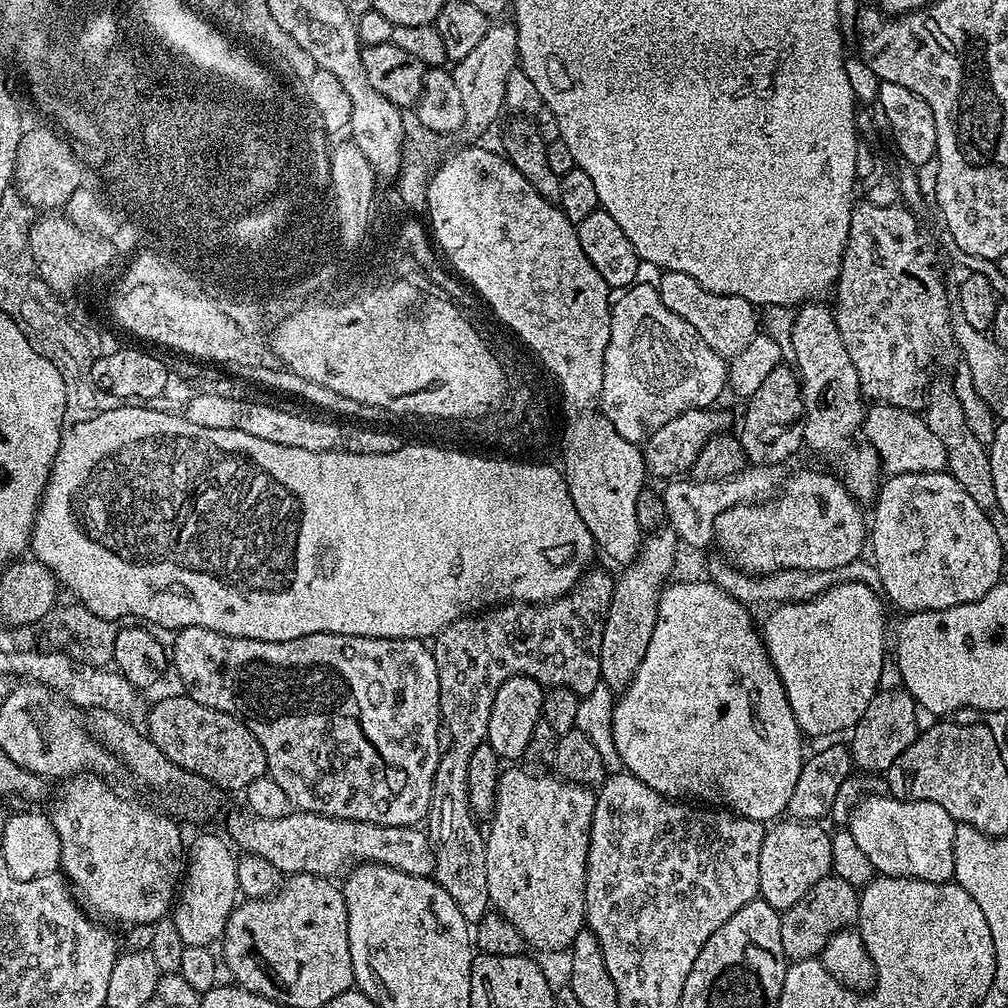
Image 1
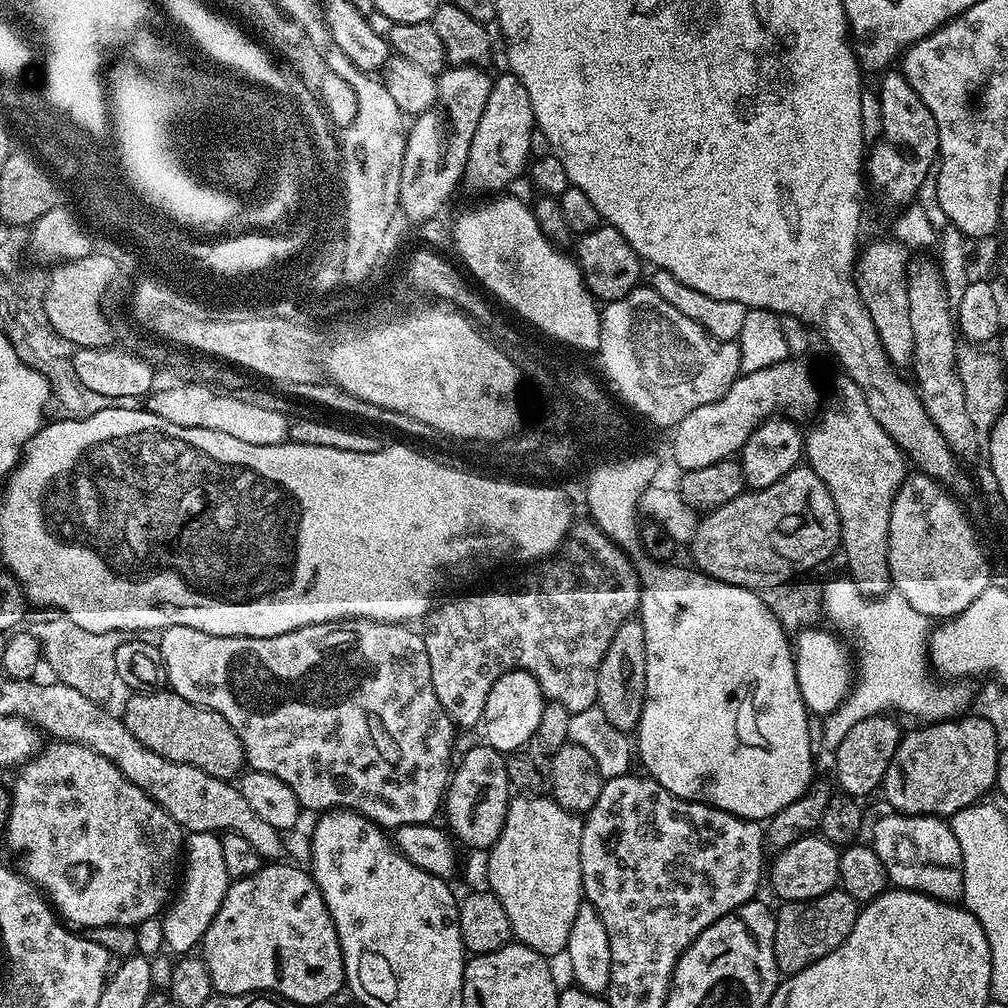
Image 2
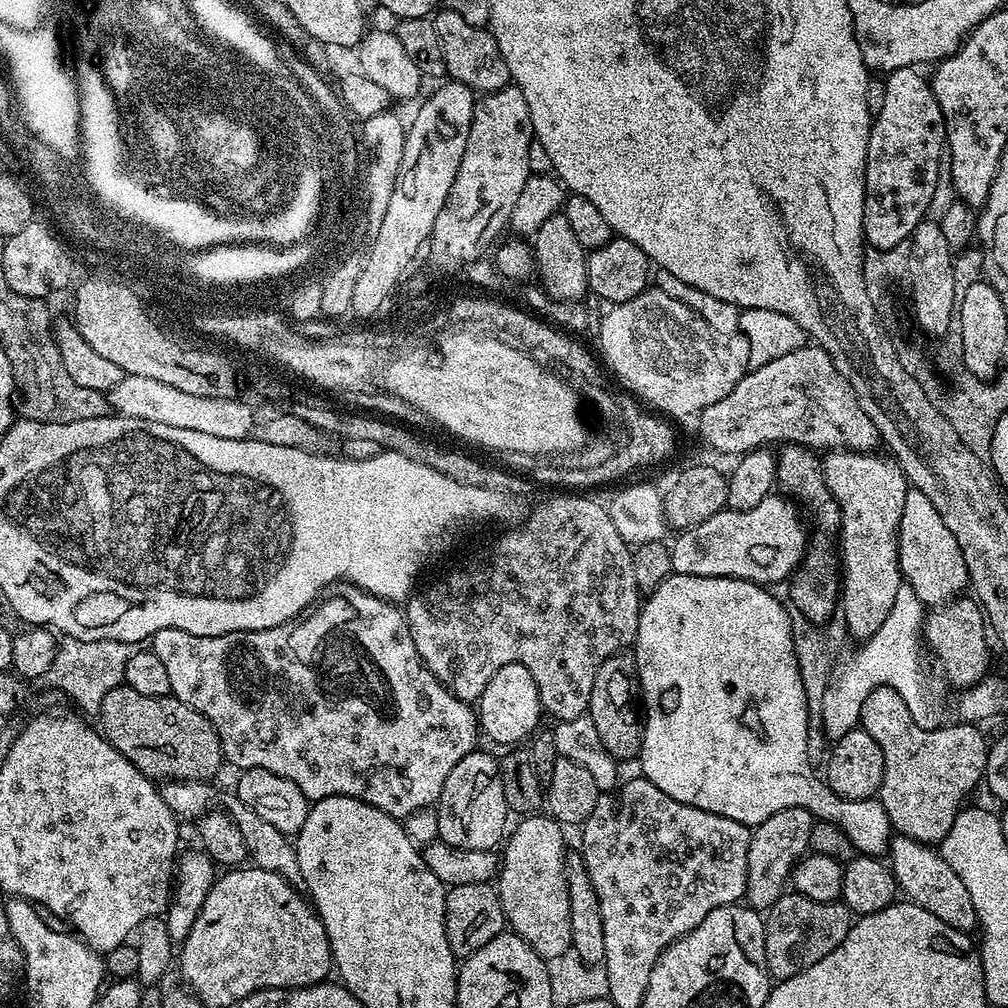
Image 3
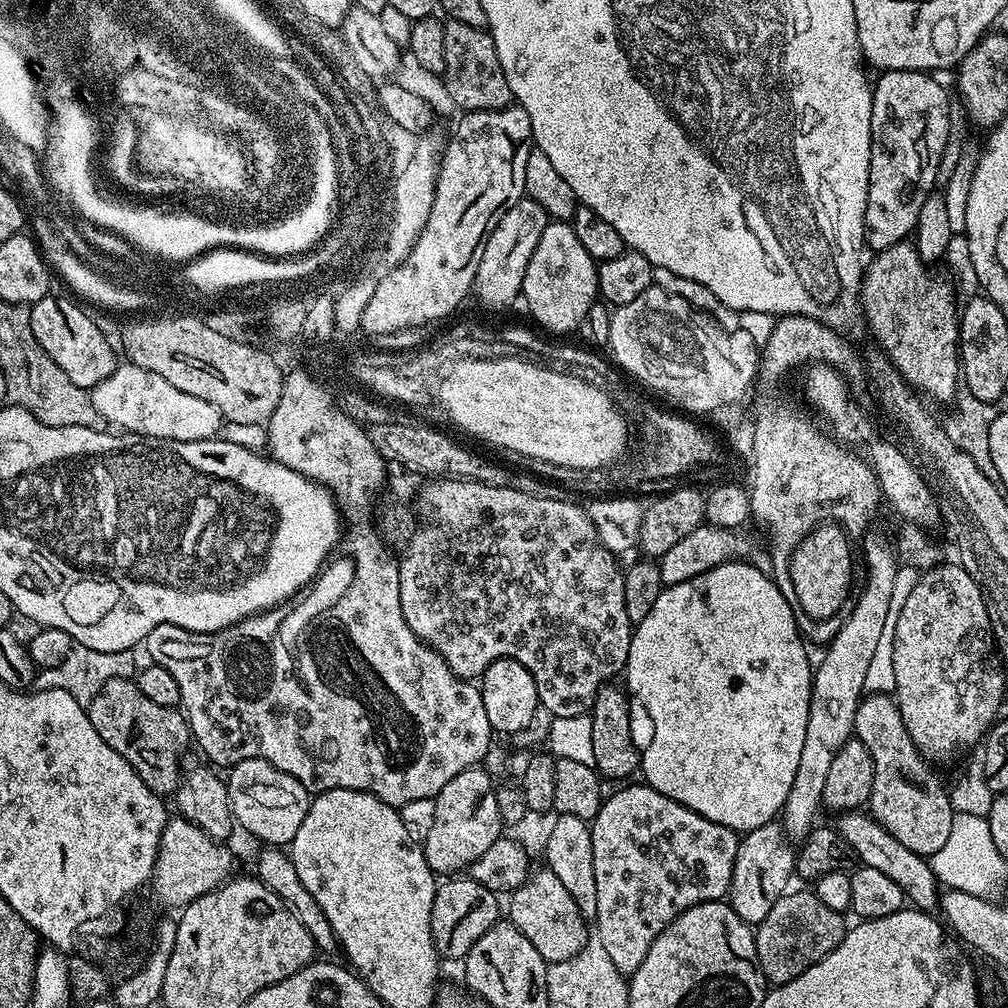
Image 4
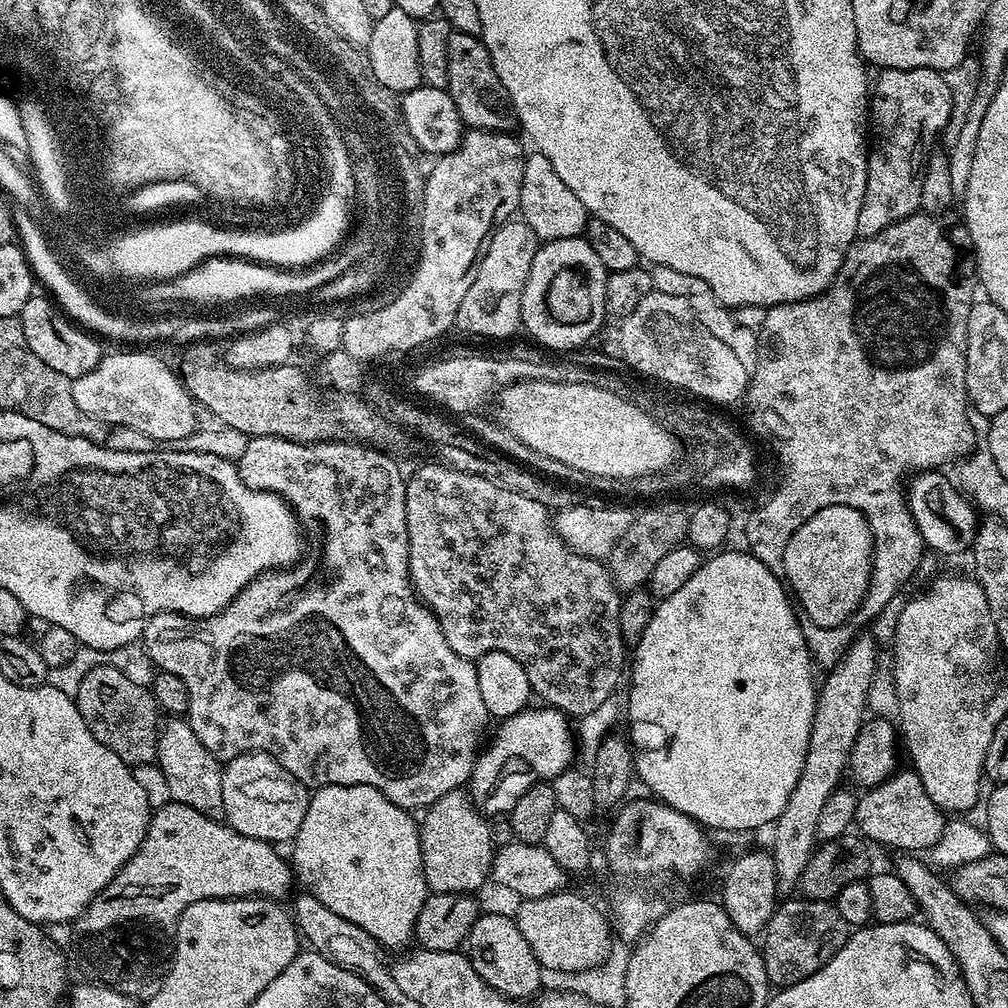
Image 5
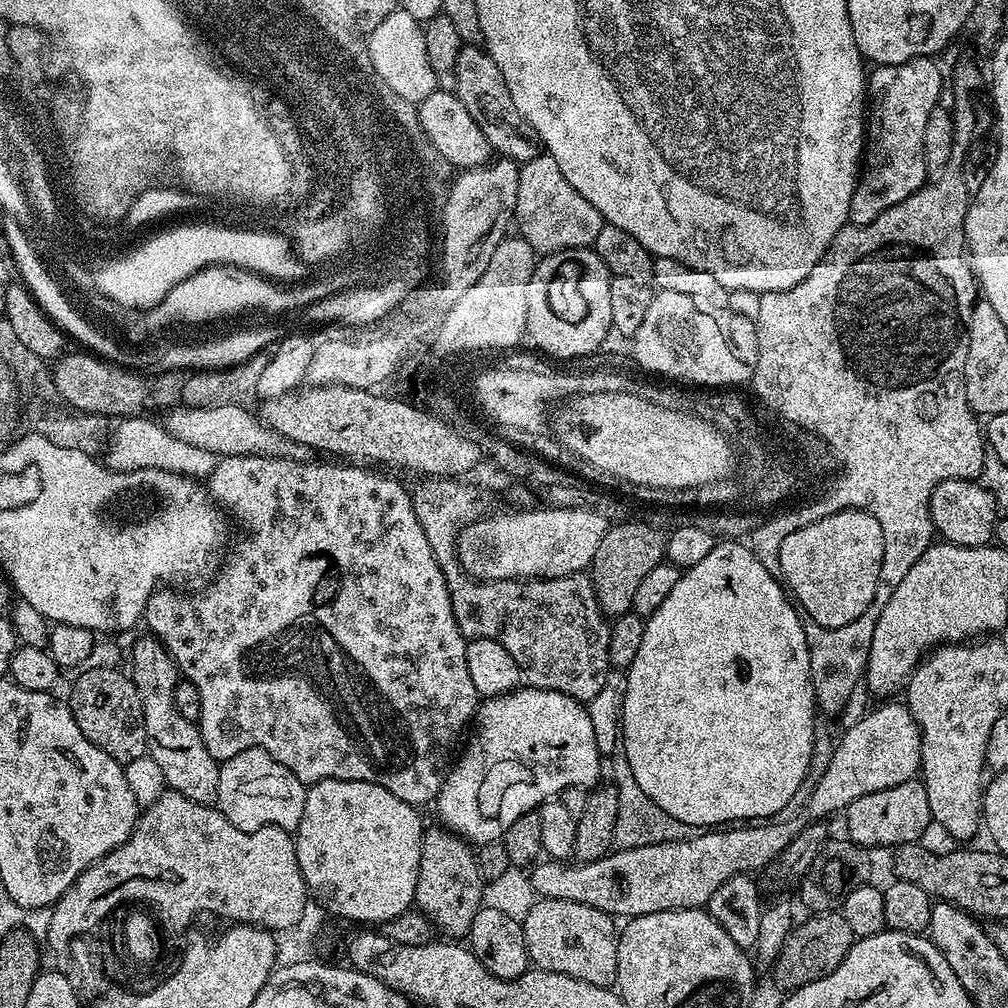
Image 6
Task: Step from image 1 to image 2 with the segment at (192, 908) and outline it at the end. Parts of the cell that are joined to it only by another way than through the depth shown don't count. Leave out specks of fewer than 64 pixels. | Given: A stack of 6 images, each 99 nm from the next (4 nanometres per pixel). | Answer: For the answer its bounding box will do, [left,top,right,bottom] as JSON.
[162,832,229,953]

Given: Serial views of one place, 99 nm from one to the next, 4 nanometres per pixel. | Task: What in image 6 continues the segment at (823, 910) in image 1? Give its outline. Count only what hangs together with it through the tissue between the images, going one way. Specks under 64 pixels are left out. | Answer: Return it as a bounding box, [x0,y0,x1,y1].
[770,911,854,990]

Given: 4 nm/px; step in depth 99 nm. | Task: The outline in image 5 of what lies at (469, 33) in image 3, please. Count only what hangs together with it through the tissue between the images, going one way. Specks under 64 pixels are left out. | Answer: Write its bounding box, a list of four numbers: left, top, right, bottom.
[446,31,517,132]

